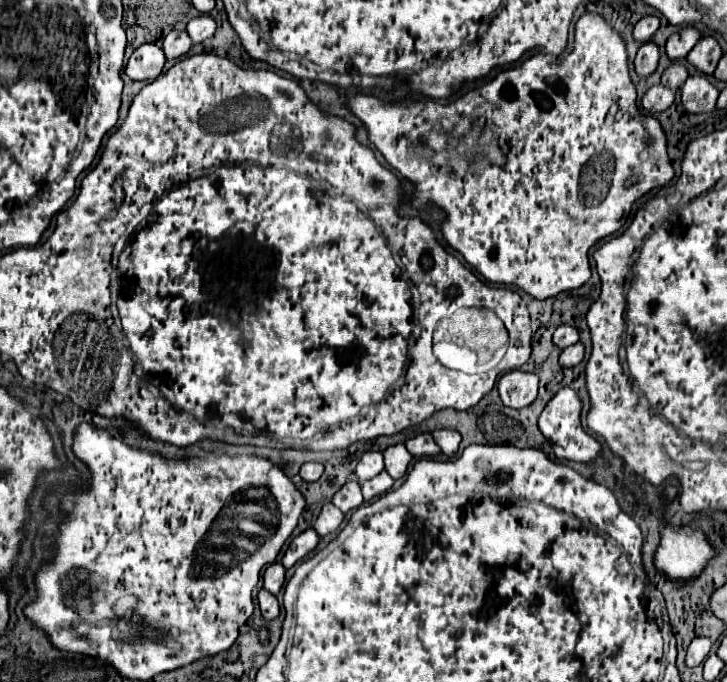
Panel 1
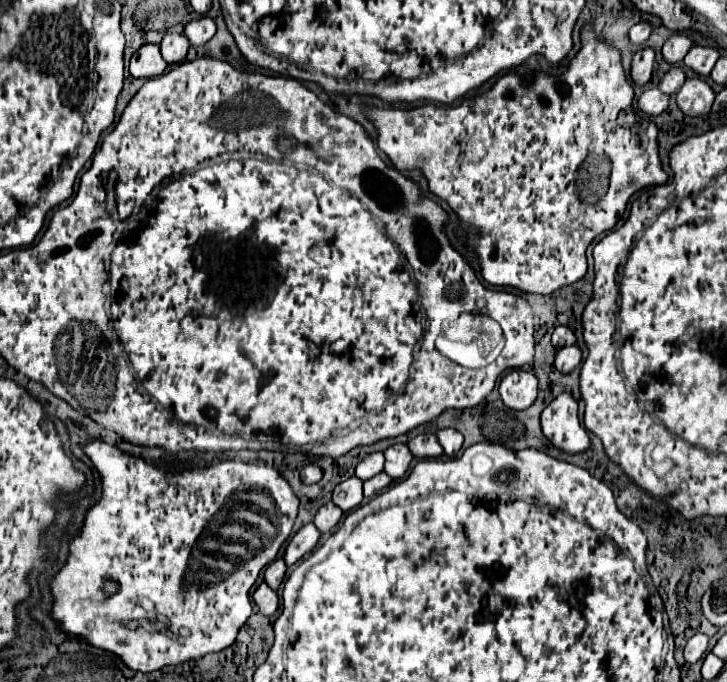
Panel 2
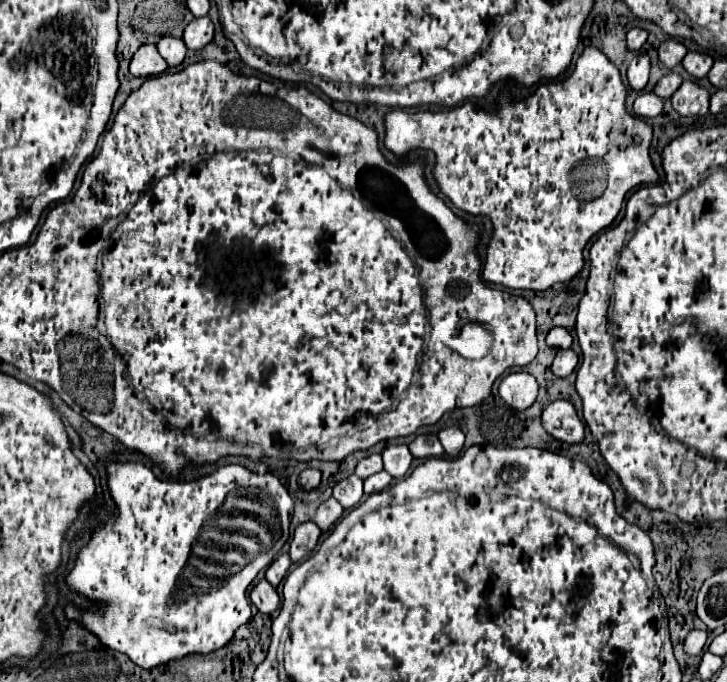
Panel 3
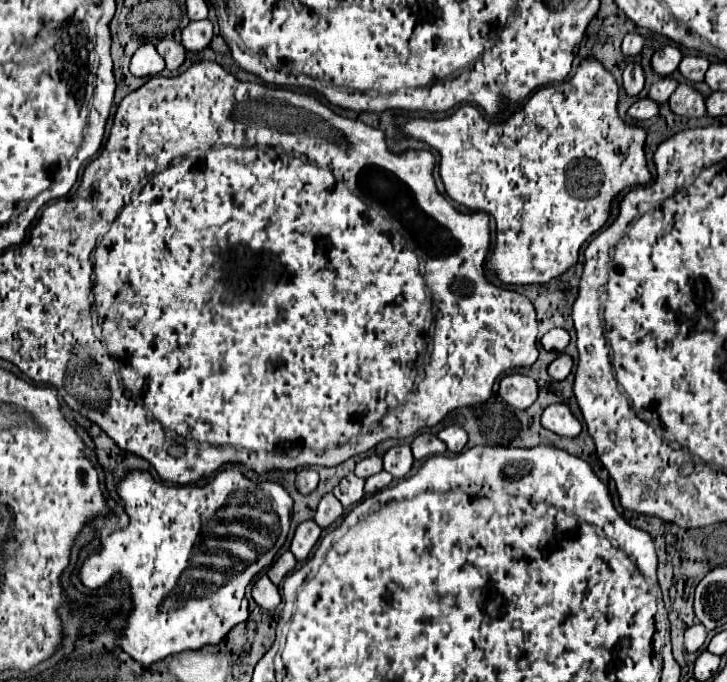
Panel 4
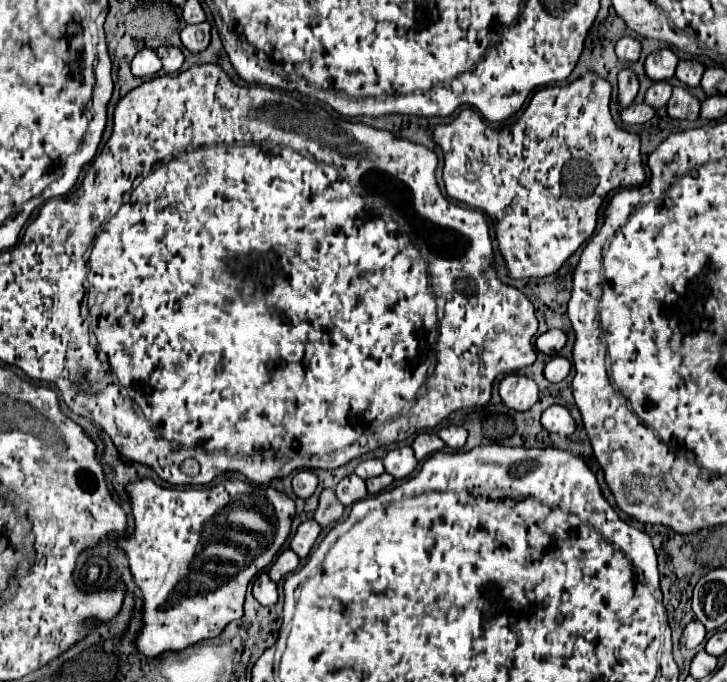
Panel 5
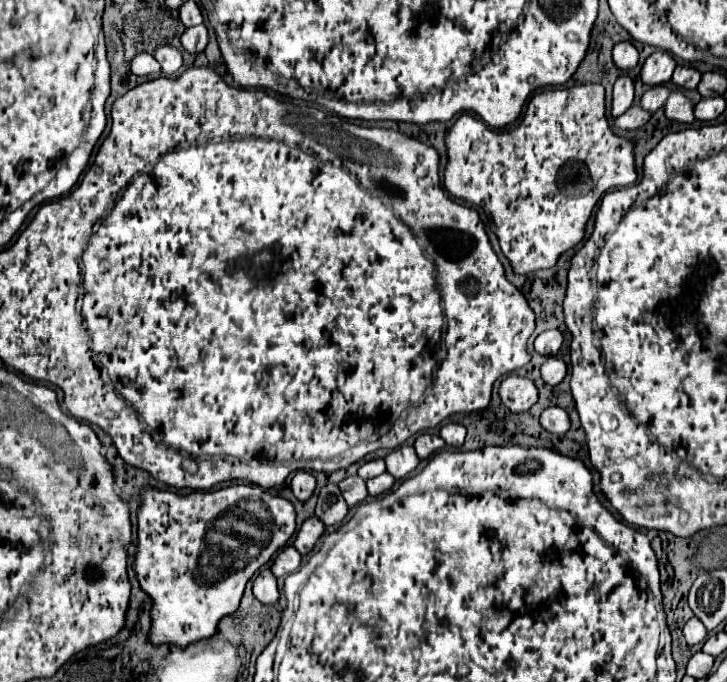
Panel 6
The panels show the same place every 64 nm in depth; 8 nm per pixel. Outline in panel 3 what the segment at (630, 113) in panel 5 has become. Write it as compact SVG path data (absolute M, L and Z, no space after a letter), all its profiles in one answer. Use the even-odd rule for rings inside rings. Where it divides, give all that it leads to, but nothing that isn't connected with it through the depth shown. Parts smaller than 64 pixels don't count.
M652 92L648 94L640 94L636 100L634 100L634 106L632 106L632 112L636 116L642 116L642 118L652 118L652 116L658 116L662 112L662 104L664 100L654 96Z

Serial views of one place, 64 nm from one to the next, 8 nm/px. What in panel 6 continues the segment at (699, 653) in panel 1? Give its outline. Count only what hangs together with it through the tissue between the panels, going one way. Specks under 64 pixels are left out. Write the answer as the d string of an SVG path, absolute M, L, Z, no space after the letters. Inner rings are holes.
M692 616L692 618L684 624L684 638L686 638L686 642L688 642L690 646L694 646L694 644L698 644L698 642L704 642L704 640L706 640L706 634L708 634L708 630L706 630L704 624L700 622L700 618L696 618L696 616Z

